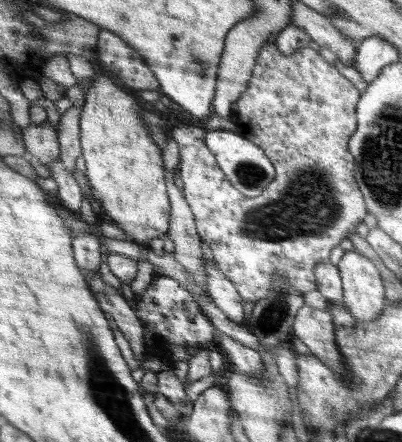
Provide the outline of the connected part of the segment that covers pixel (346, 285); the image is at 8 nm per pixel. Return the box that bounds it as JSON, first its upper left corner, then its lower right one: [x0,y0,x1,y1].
[337,249,385,321]

